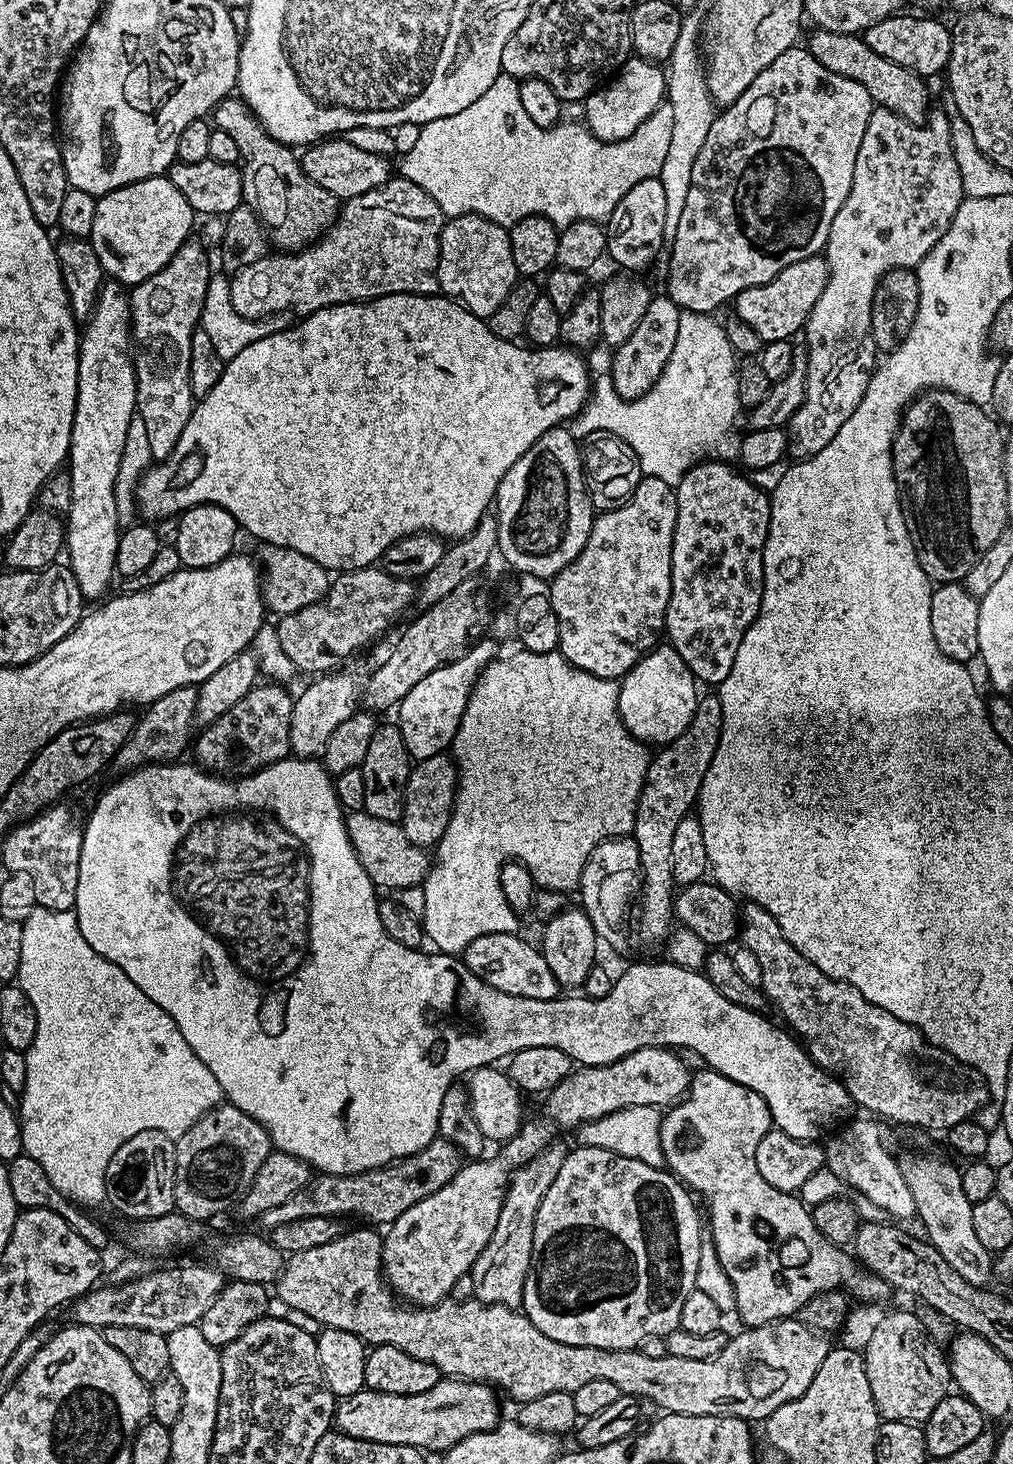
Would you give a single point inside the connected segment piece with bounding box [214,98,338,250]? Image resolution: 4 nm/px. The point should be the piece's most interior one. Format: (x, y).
(296, 212)

